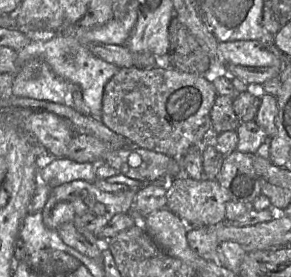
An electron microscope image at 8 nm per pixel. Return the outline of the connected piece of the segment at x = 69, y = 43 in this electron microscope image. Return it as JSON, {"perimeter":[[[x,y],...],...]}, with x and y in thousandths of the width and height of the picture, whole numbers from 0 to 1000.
{"perimeter":[[[192,126],[168,144],[103,144],[86,170],[58,184],[58,206],[72,231],[107,217],[148,220],[196,274],[268,307],[306,415],[330,430],[347,430],[351,419],[361,307],[416,249],[340,206],[316,206],[299,166],[237,126]]]}

